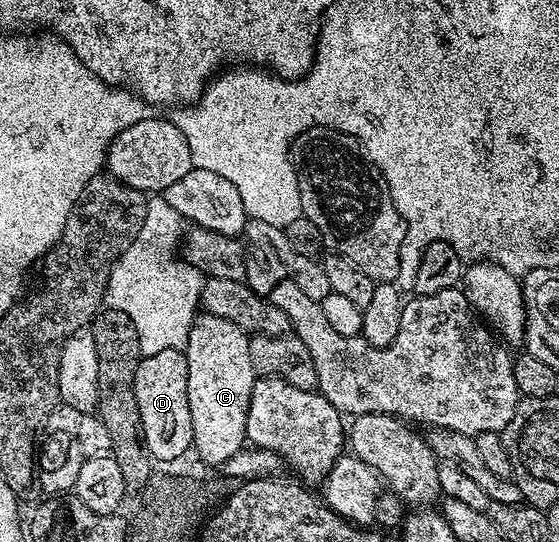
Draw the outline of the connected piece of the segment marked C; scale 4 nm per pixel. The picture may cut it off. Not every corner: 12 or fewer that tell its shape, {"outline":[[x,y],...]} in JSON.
{"outline":[[202,312],[184,349],[193,453],[247,445],[251,335]]}

